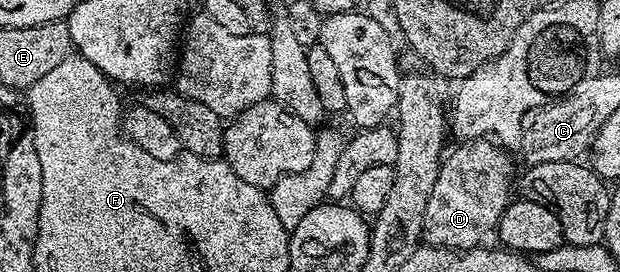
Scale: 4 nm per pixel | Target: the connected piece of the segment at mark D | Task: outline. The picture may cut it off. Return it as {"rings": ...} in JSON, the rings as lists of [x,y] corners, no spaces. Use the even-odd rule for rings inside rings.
{"rings":[[[489,138],[458,143],[453,153],[446,155],[441,162],[439,178],[435,178],[435,190],[431,190],[431,198],[427,198],[427,210],[423,218],[423,236],[434,248],[451,248],[468,250],[478,247],[488,232],[496,229],[507,205],[511,203],[509,196],[509,179],[513,176],[513,160]]]}

